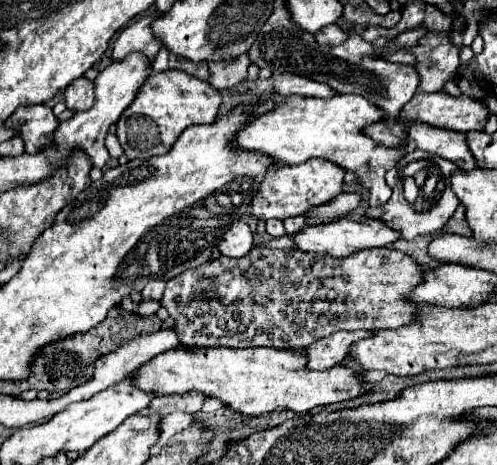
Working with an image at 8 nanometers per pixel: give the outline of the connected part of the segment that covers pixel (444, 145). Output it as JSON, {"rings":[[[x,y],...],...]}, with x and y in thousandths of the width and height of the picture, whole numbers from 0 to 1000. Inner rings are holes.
{"rings":[[[827,267],[823,292],[827,292],[827,301],[835,301],[843,323],[899,340],[928,361],[956,361],[960,357],[956,340],[948,335],[948,323],[940,314],[932,284],[871,275],[859,267]]]}

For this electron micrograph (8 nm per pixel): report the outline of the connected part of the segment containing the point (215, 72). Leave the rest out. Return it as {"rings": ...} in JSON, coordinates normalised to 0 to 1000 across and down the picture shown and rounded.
{"rings":[[[485,116],[481,125],[469,129],[445,129],[445,133],[421,133],[421,151],[425,151],[425,172],[421,181],[437,194],[453,194],[453,189],[469,189],[481,176],[489,176],[497,168],[497,142],[501,142],[501,120]]]}

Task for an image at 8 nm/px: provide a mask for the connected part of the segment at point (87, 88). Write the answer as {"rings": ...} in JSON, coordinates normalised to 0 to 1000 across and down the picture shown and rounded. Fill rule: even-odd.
{"rings":[[[155,168],[147,181],[131,189],[131,224],[143,241],[179,237],[191,219],[187,202],[187,176],[175,168]]]}

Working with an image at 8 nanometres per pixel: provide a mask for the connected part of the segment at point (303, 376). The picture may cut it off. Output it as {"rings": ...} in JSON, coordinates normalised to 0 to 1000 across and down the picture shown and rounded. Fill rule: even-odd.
{"rings":[[[372,748],[324,757],[304,778],[276,791],[268,826],[308,852],[400,843],[441,856],[449,873],[485,895],[529,895],[549,882],[622,886],[634,873],[718,856],[742,834],[694,787],[630,800],[614,791],[614,766],[590,753],[553,748]]]}

